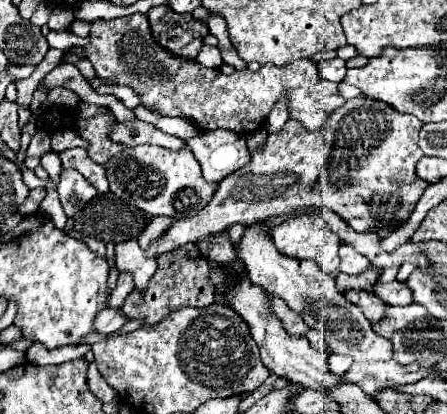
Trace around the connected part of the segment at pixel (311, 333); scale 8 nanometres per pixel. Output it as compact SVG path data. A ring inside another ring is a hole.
M309 329L306 334L306 338L316 350L320 352L325 352L327 355L331 355L331 352L328 350L327 345L324 341L324 336L322 332L319 332L315 329ZM324 342L324 345L321 345Z

